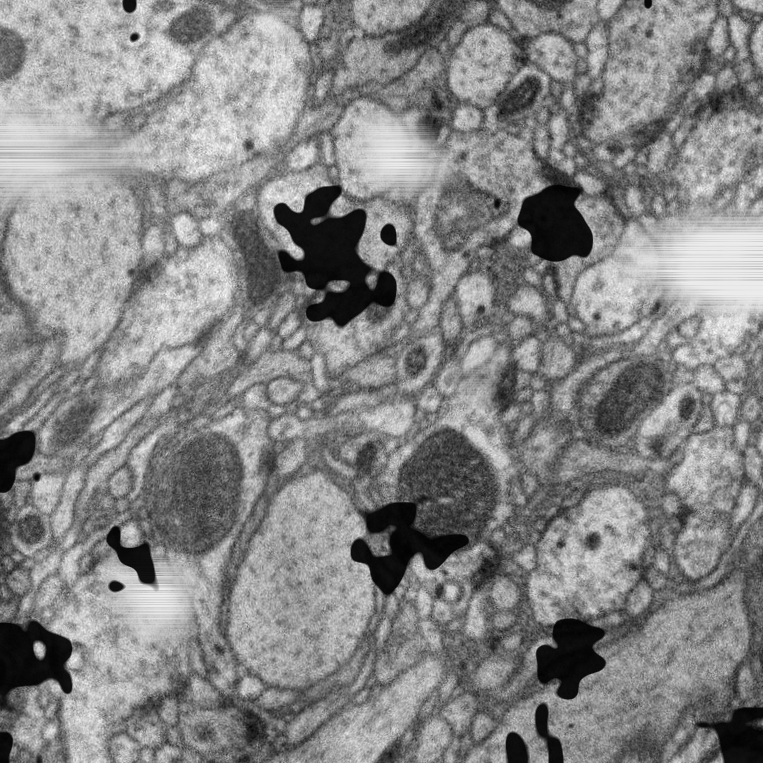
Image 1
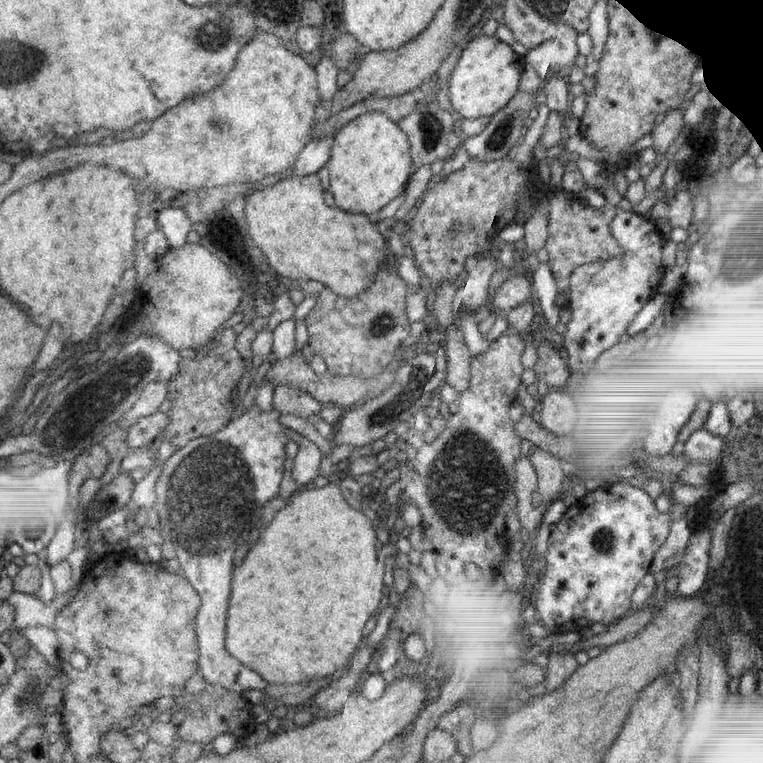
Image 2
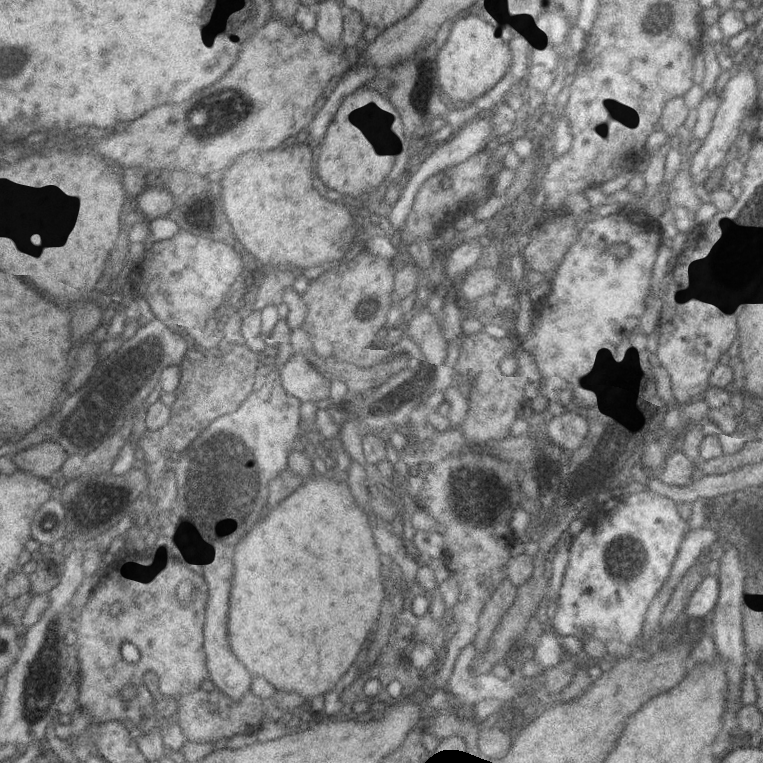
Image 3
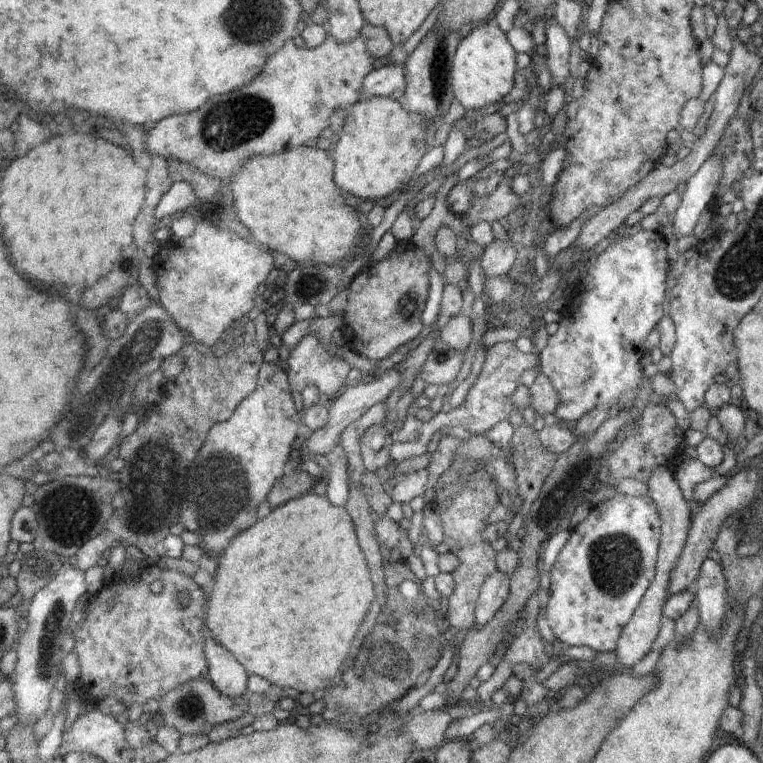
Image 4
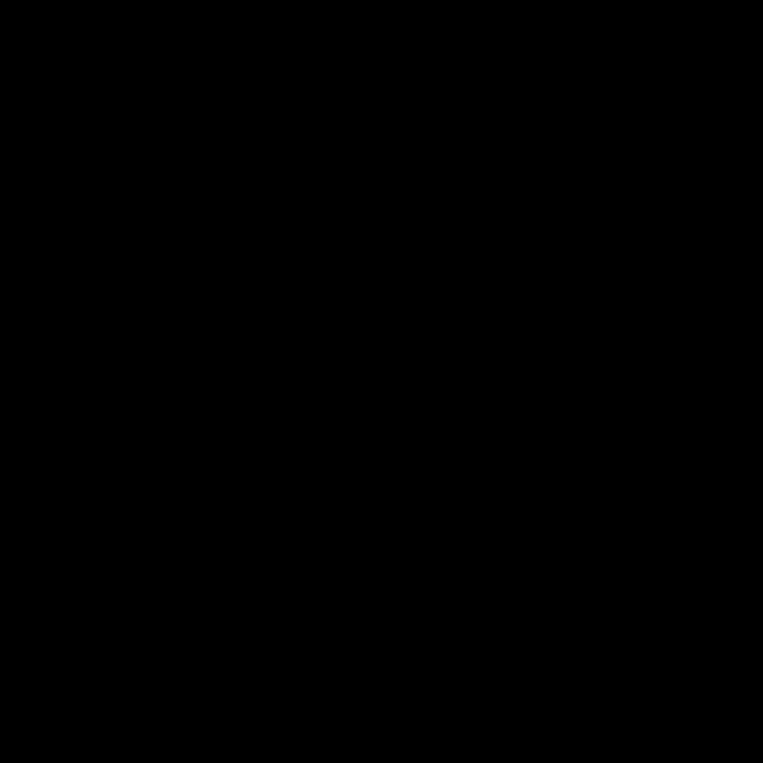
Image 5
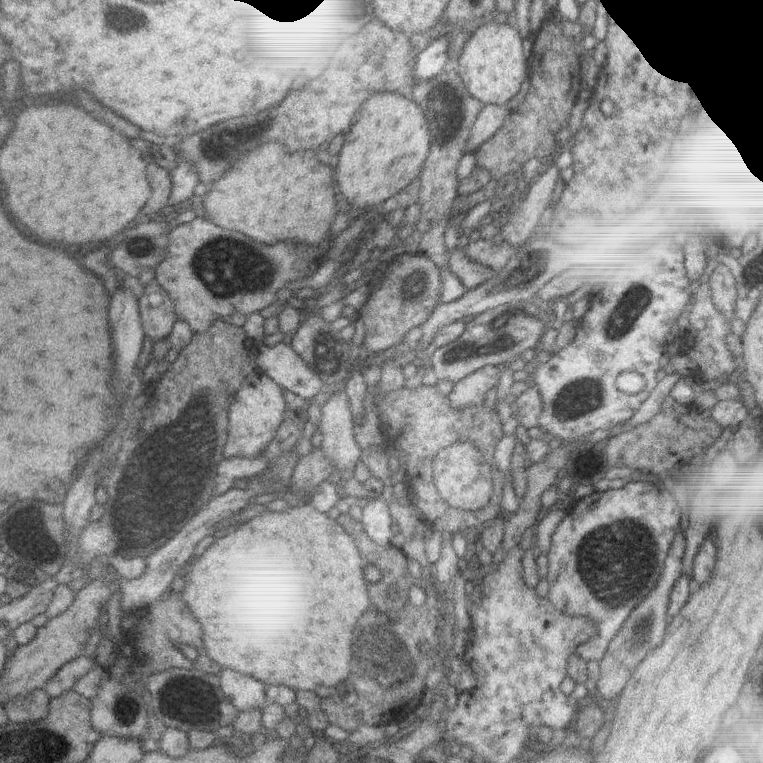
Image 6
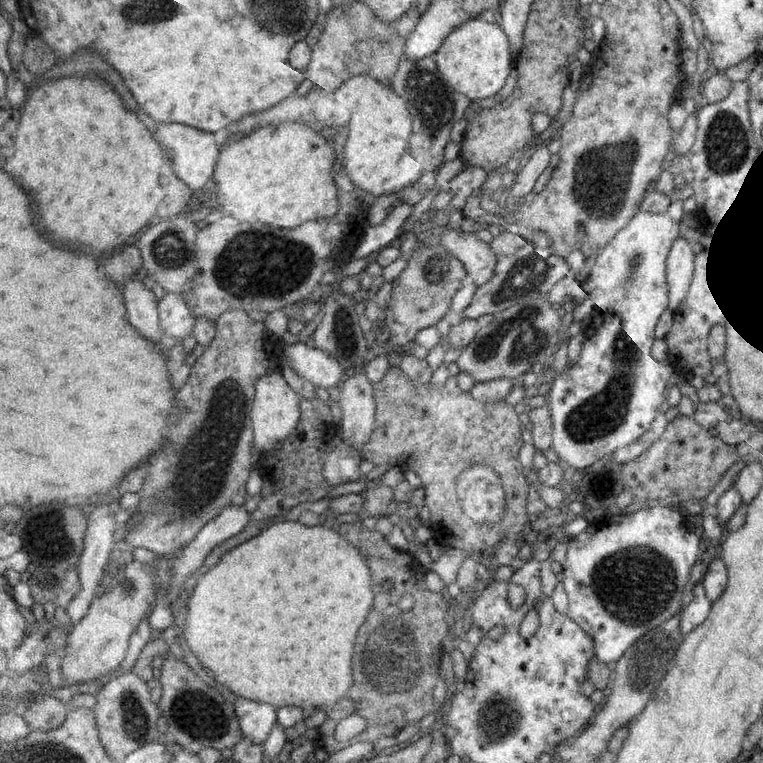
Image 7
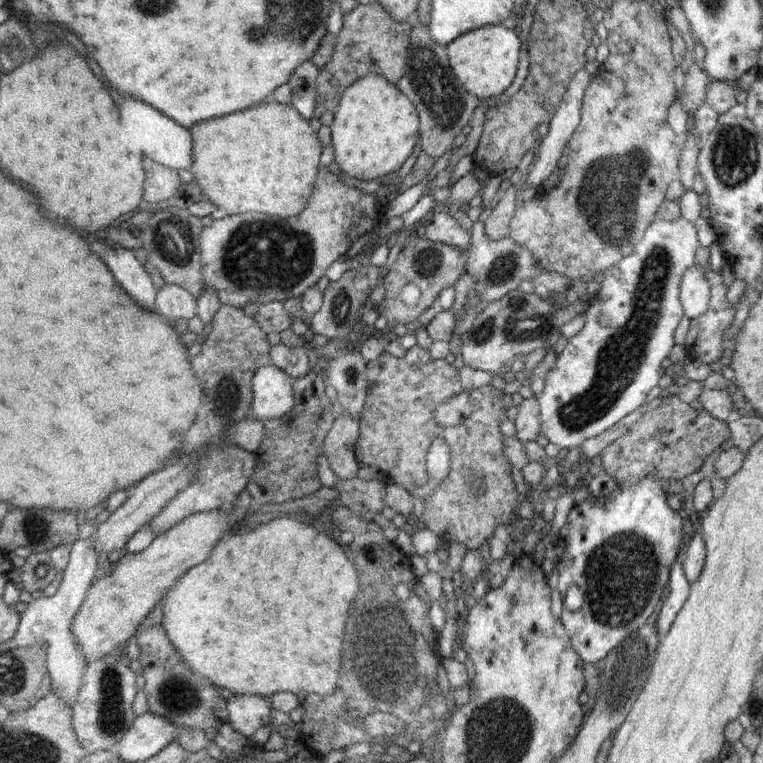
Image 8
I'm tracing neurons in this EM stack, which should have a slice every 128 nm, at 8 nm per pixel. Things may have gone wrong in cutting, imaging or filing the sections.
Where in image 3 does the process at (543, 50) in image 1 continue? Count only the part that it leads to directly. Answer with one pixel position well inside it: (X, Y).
(552, 28)

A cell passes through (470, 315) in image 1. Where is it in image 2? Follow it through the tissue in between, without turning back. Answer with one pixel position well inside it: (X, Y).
(474, 287)

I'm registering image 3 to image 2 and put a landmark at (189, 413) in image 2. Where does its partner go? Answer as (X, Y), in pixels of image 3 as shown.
(199, 401)

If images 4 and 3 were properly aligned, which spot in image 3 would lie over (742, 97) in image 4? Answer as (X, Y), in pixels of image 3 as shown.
(739, 86)

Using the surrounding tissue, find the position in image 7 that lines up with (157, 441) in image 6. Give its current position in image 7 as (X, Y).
(179, 442)

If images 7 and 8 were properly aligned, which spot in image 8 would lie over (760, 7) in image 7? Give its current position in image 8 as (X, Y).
(751, 21)

